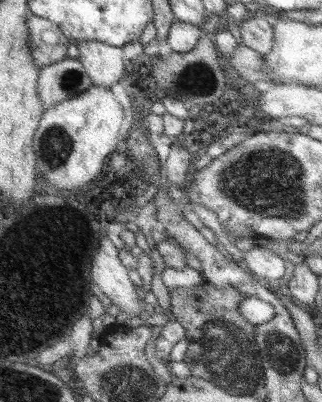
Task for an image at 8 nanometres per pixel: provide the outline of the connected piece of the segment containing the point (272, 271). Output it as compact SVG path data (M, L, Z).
M255 246L242 256L249 272L259 277L279 280L285 274L287 261L266 247Z

